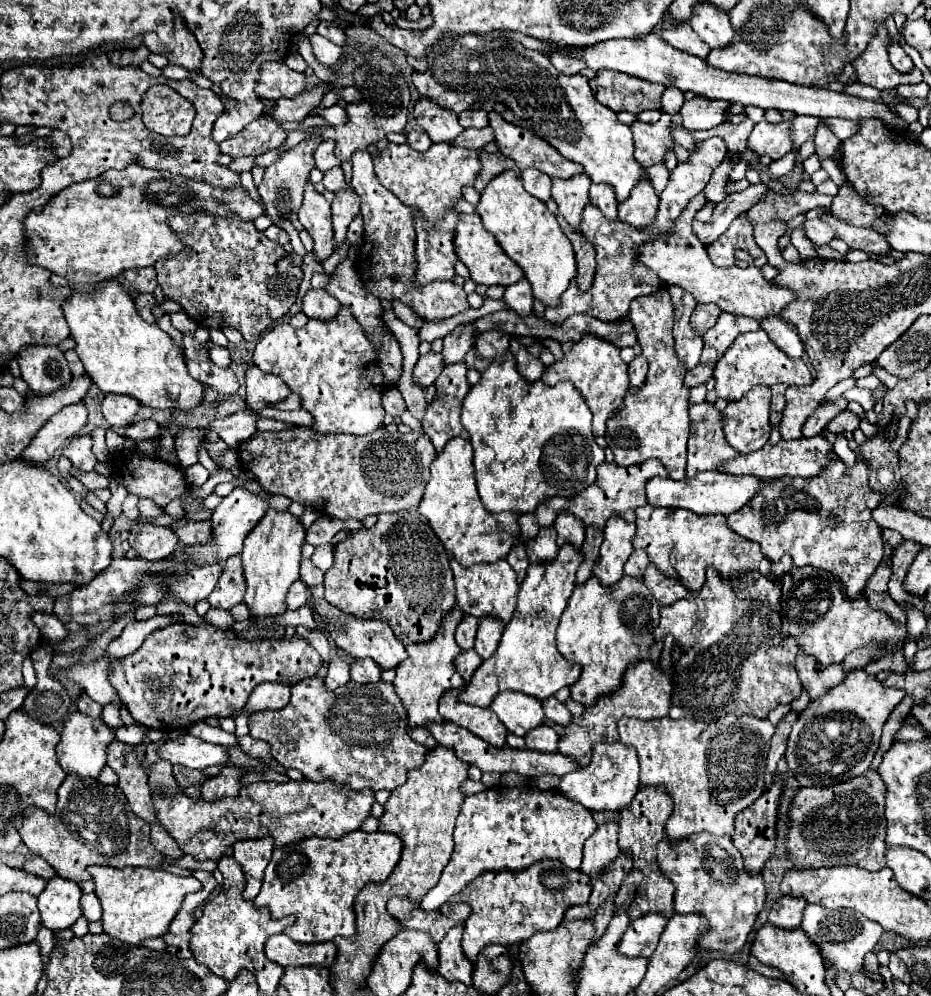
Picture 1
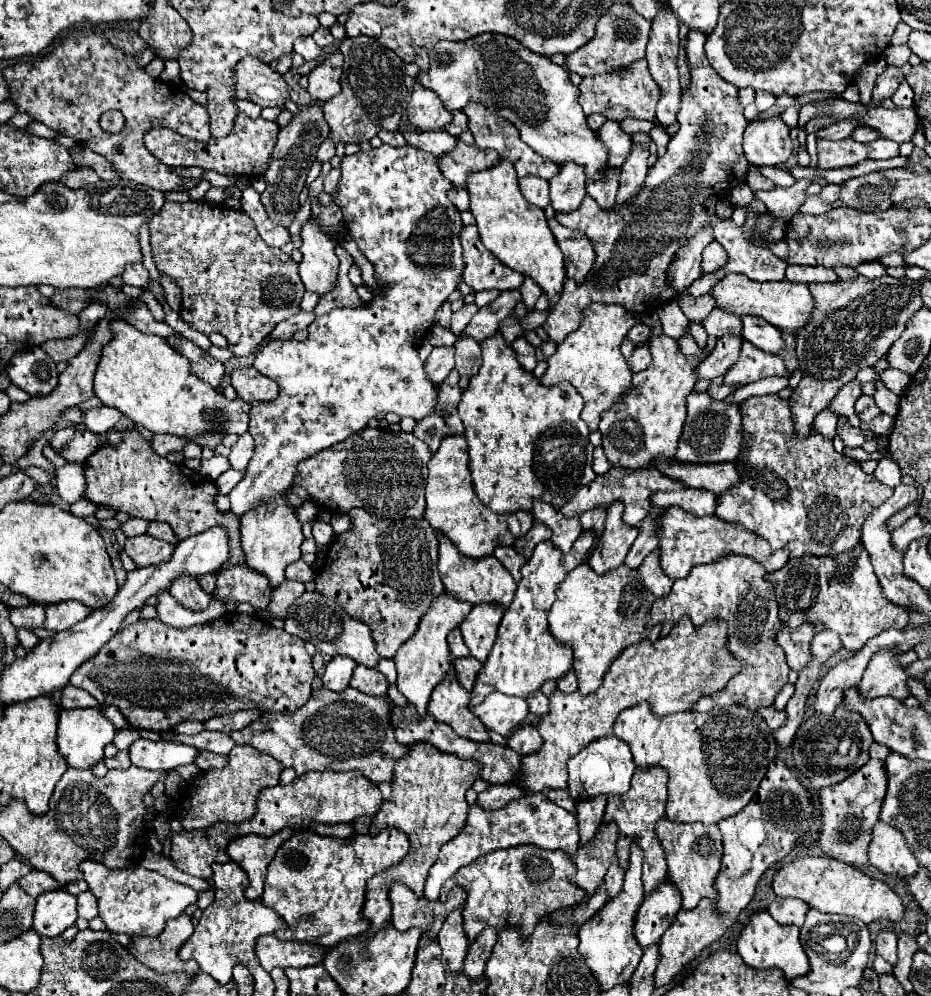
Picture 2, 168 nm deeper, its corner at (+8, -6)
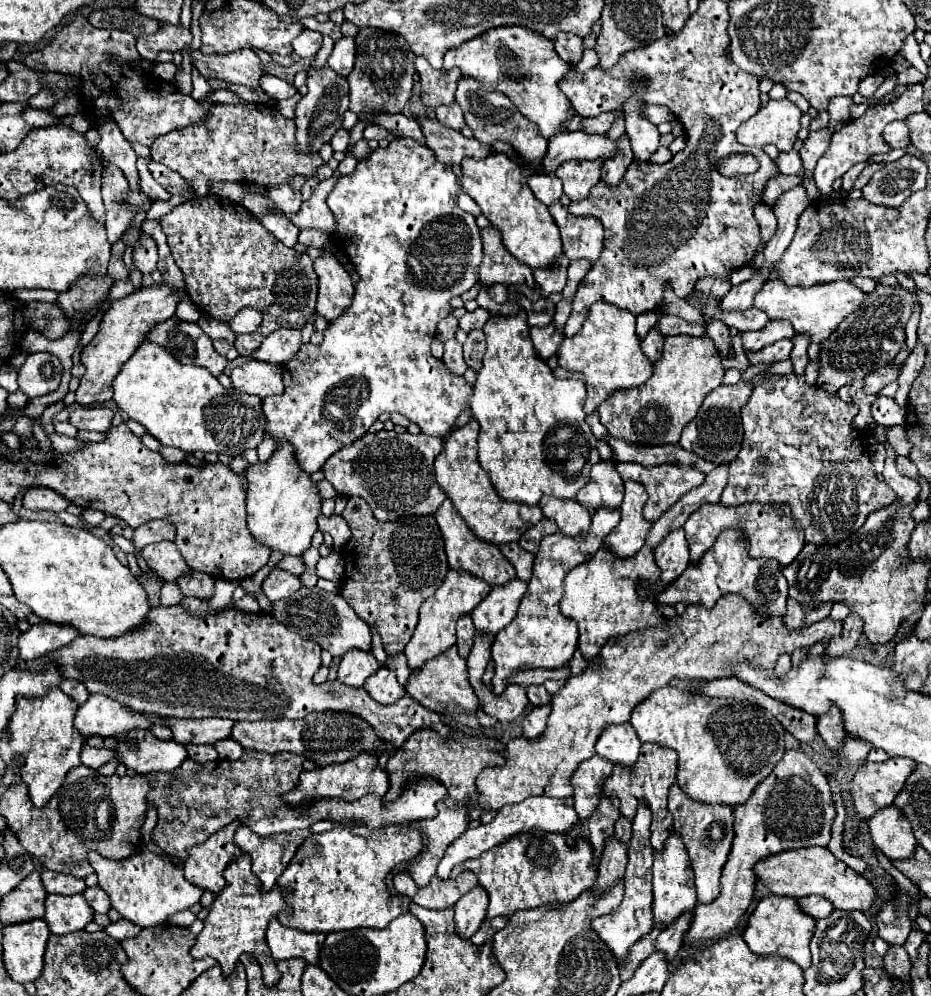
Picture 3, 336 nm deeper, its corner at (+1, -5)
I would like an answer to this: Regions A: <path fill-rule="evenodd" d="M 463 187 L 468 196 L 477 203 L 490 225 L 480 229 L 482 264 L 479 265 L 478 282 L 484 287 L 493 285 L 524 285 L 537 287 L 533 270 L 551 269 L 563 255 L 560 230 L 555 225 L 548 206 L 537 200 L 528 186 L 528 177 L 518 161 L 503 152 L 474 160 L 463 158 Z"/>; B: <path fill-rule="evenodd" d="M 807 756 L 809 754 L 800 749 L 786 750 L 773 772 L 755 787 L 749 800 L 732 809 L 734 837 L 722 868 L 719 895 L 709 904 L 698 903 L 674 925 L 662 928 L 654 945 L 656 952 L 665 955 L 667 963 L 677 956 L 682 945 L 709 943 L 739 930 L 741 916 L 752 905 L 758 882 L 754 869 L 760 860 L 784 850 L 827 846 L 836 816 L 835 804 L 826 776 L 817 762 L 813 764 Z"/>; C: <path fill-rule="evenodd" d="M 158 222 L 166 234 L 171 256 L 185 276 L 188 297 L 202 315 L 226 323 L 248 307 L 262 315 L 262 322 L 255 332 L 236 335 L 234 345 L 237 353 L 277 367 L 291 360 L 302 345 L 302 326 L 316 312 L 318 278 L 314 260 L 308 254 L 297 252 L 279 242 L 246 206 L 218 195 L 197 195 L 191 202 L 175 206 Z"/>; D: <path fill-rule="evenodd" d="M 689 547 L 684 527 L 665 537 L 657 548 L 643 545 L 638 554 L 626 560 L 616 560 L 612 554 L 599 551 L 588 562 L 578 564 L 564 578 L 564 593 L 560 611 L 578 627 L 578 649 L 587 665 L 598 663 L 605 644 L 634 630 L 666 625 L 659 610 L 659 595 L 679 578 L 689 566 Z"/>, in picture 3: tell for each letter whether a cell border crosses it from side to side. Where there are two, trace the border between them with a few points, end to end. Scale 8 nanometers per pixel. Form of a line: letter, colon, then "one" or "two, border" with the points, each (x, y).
A: two, border (489, 225), (492, 225), (499, 233), (502, 245), (532, 270)
B: two, border (692, 911), (687, 929), (680, 943), (681, 945)
C: two, border (300, 329), (296, 327), (278, 327), (271, 331), (249, 355)
D: two, border (654, 549), (653, 559), (659, 570), (659, 578), (666, 586)

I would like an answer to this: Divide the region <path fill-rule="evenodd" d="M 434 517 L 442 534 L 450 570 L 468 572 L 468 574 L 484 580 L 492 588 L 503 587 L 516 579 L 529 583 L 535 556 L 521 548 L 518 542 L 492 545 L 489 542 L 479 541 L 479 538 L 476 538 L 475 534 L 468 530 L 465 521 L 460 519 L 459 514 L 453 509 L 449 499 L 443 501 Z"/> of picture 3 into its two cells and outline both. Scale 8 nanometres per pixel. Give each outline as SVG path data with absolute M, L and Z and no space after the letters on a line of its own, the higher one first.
M449 499L443 501L443 504L441 504L441 507L437 510L434 517L442 534L450 570L468 572L468 574L484 580L492 588L503 587L509 584L509 582L516 580L515 567L503 556L498 545L479 541L479 538L476 538L475 534L471 530L468 530L465 521L460 519L459 514L453 509Z
M507 542L498 545L499 550L516 570L516 579L529 583L532 575L535 556L519 546L518 542Z

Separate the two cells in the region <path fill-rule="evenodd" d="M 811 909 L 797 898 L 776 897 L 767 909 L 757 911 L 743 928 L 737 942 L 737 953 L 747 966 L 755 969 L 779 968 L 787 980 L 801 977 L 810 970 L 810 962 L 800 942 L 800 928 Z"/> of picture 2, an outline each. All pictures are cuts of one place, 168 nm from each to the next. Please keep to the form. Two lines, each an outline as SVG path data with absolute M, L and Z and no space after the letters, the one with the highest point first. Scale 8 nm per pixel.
M776 897L776 900L767 907L767 911L772 915L777 923L784 926L802 927L806 914L811 909L805 901L797 898Z
M767 909L757 911L743 928L737 942L737 953L747 966L755 969L779 968L787 980L801 977L810 970L810 962L800 942L800 928L777 923Z

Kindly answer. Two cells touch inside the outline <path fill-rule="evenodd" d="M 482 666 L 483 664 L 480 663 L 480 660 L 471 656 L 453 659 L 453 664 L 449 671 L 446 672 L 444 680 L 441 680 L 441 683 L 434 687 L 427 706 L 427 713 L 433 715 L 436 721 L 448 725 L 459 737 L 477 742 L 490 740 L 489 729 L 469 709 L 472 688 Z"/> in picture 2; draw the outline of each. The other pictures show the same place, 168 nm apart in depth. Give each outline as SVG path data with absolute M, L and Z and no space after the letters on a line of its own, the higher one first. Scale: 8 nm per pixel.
M464 657L461 659L453 659L453 667L456 670L457 681L460 686L464 687L466 691L472 692L478 672L481 671L483 664L475 657Z
M452 665L444 680L434 687L427 713L433 715L436 721L448 725L459 737L477 742L489 741L489 729L469 709L470 698L471 692L460 686Z

